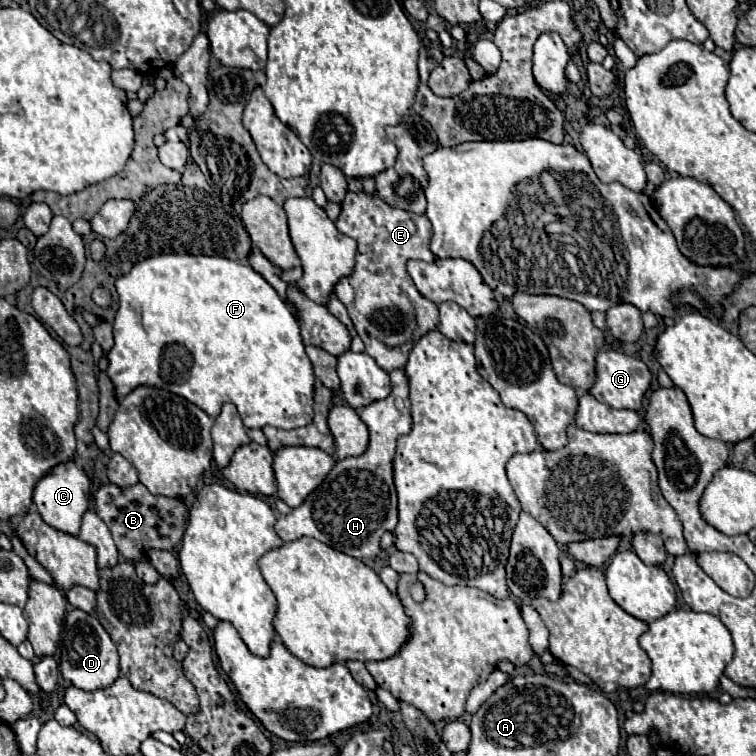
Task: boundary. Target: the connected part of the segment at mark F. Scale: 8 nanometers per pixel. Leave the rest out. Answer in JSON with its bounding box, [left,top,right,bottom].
[107,254,315,428]

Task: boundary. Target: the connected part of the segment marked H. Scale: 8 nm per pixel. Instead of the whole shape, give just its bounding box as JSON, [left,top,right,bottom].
[275,370,411,558]

